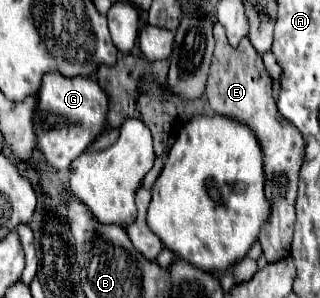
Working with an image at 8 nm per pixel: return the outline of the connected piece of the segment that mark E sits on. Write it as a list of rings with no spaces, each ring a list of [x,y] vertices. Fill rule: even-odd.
[[[214,24],[214,62],[208,76],[206,94],[210,96],[210,108],[216,114],[234,118],[246,124],[258,138],[264,152],[264,174],[266,174],[266,198],[270,202],[270,214],[266,226],[260,230],[260,244],[268,262],[276,262],[288,254],[292,232],[294,232],[294,204],[298,192],[298,176],[304,160],[304,138],[296,126],[292,126],[276,108],[272,96],[272,80],[260,62],[254,46],[244,38],[238,48],[232,48],[226,40],[224,28]]]

